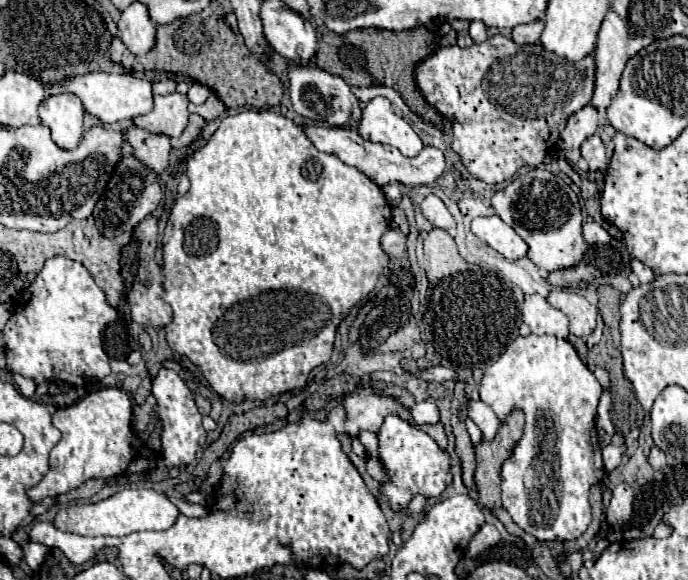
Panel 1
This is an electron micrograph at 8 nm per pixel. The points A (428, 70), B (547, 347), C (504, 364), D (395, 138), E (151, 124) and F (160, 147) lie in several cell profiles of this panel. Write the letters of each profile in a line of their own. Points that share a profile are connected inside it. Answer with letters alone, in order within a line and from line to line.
A
B C
D
E
F

